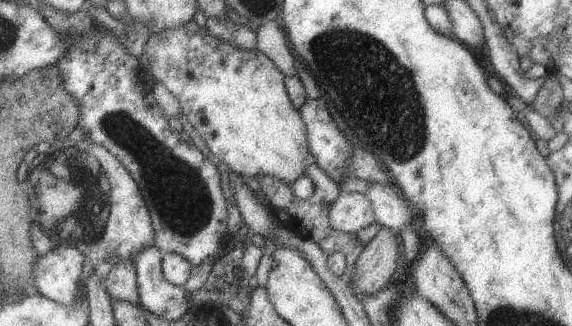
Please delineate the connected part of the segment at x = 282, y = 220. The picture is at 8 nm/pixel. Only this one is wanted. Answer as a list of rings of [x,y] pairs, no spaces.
[[[310,163],[310,165],[305,167],[304,174],[312,180],[314,185],[314,193],[306,200],[297,199],[291,191],[291,185],[283,180],[265,174],[256,178],[258,178],[261,193],[270,203],[270,209],[272,210],[272,215],[276,217],[276,221],[292,234],[300,236],[301,239],[311,240],[317,247],[320,247],[320,250],[326,256],[333,252],[339,252],[345,257],[344,278],[349,278],[353,273],[354,263],[359,257],[364,244],[357,239],[356,235],[335,231],[329,225],[327,212],[336,197],[339,197],[342,193],[340,185],[334,182],[315,163]]]

